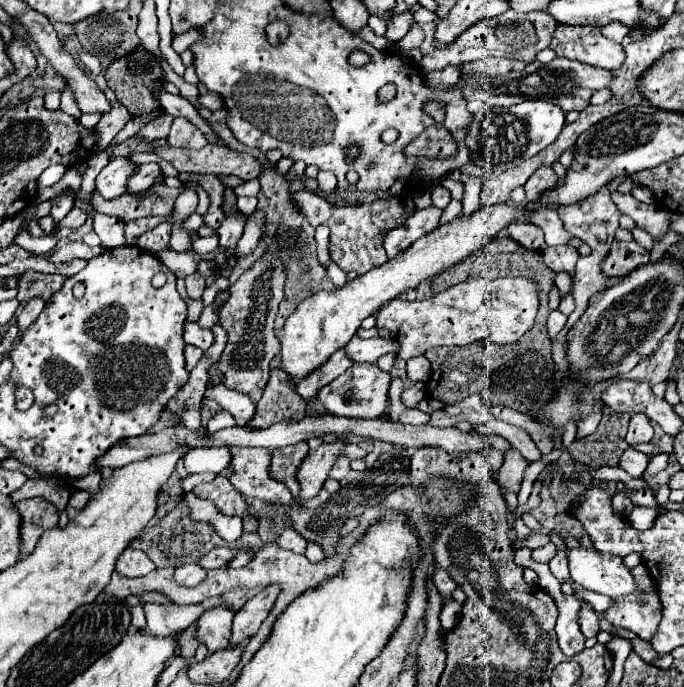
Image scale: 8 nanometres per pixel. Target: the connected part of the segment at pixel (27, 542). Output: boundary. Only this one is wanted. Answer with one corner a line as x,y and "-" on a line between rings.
29,498
29,500
21,500
15,504
15,508
21,514
21,550
19,550
19,560
23,560
25,556
29,556
35,548
35,544
39,542
41,534
45,530
51,530
57,526
59,520
59,512
57,508
43,500
43,498

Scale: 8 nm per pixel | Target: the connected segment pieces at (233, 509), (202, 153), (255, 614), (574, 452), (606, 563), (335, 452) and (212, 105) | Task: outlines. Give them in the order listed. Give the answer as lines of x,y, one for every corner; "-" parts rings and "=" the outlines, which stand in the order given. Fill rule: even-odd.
225,468
215,476
215,488
195,488
195,496
211,500
223,514
239,516
243,520
243,530
245,532
257,532
257,526
260,526
260,520
256,516
251,516
247,512
247,502
243,500
241,492
229,482
233,476
233,468
=
165,144
151,150
151,154
157,154
163,160
171,162
179,172
191,174
235,174
243,180
253,180
261,172
259,162
251,154
237,152
219,144
207,144
201,150
175,148
=
267,586
257,596
247,600
247,604
233,618
231,646
235,646
237,642
243,642
243,640
249,640
257,632
257,628
261,626
261,622
267,618
269,610
273,608
275,598
277,598
277,588
=
613,412
613,420
601,420
599,428
589,436
575,440
567,452
579,464
597,466
617,466
621,454
629,448
625,442
625,432
629,424
629,414
=
569,548
571,580
591,592
611,598
629,596
637,590
631,570
621,556
601,554
587,548
=
339,440
335,444
321,444
315,452
311,452
305,458
305,462
297,472
297,480
301,482
299,500
313,498
321,490
331,466
337,462
341,452
343,452
343,442
=
207,92
204,95
200,95
198,101
202,106
209,110
219,110
223,107
221,97
213,92

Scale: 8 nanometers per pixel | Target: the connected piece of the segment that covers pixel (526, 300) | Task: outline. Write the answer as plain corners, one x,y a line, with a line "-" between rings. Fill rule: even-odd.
471,278
461,284
455,284
429,300
391,300
381,308
375,316
375,326
389,330
393,338
399,342
399,352
397,356
403,360
409,360
413,356
421,356
427,348
439,346
439,344
471,344
475,340
487,340
495,344
511,344
517,342
533,324
535,314
539,306
539,296
537,296
537,286
531,280
525,278
497,278
497,280
483,280
483,278

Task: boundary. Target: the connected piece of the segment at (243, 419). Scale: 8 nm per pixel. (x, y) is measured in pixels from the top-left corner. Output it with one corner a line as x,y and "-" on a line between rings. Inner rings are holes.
209,384
205,396
207,396
207,400
215,400
225,410
229,410
237,424
247,424
255,414
255,404
245,394
229,390
223,384
215,384
215,386

